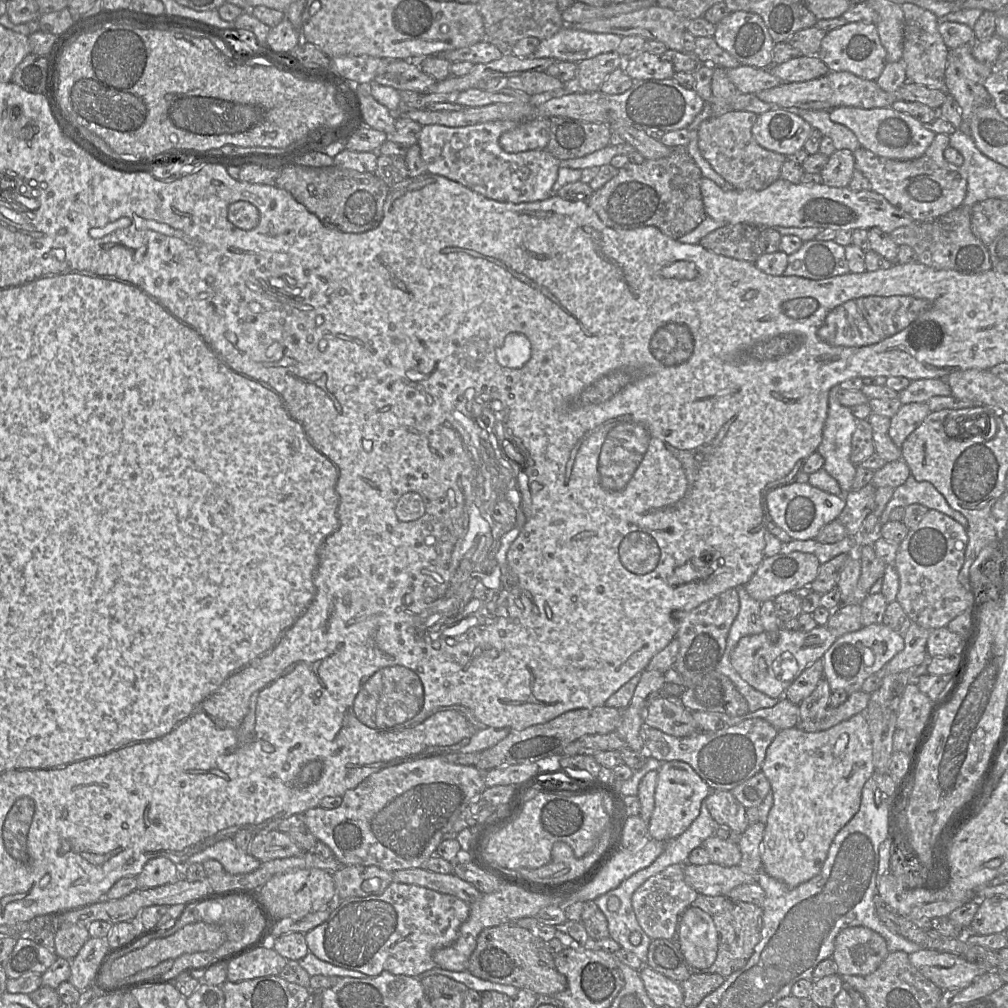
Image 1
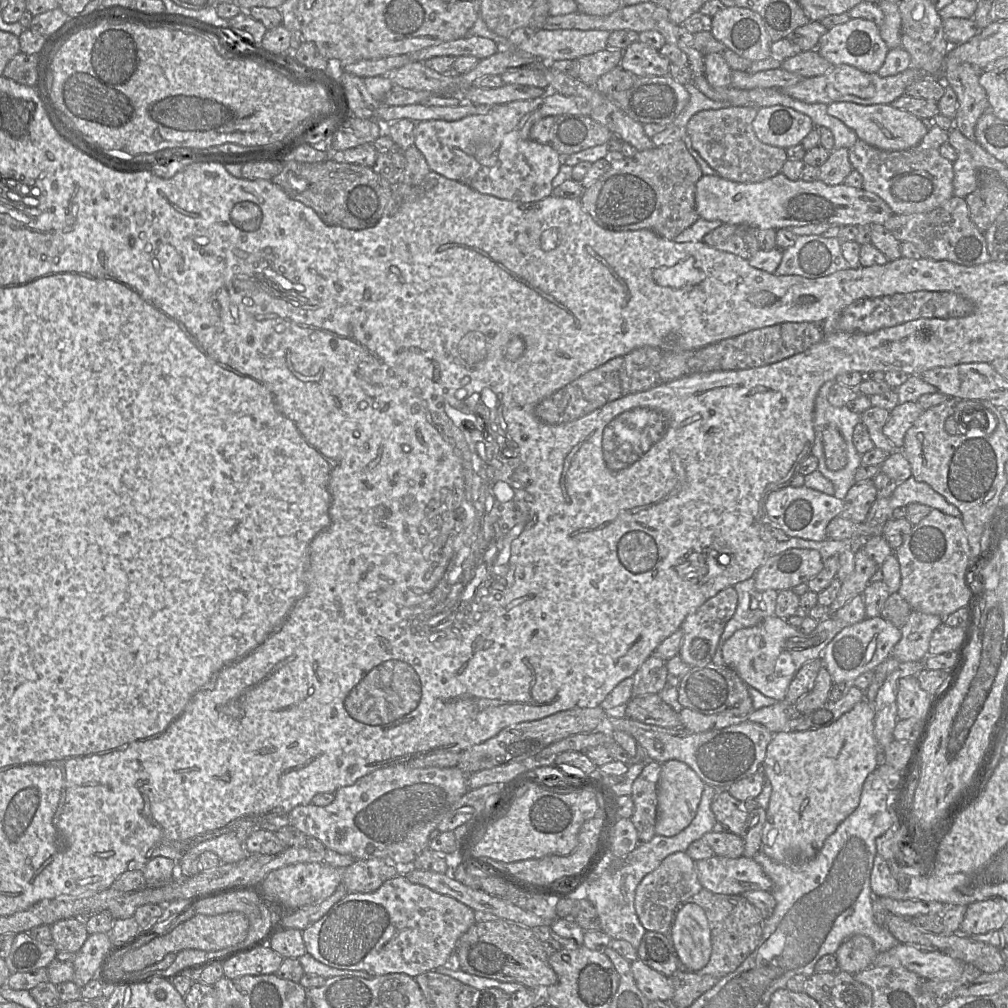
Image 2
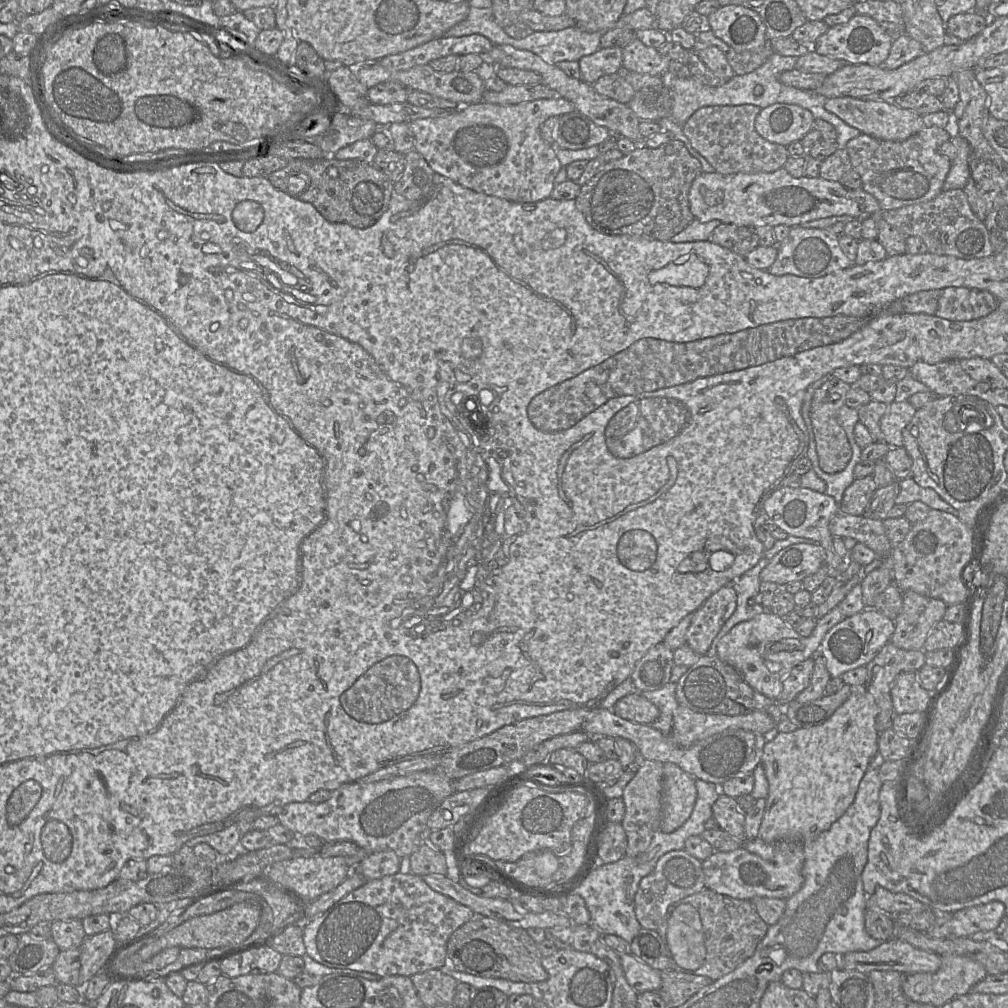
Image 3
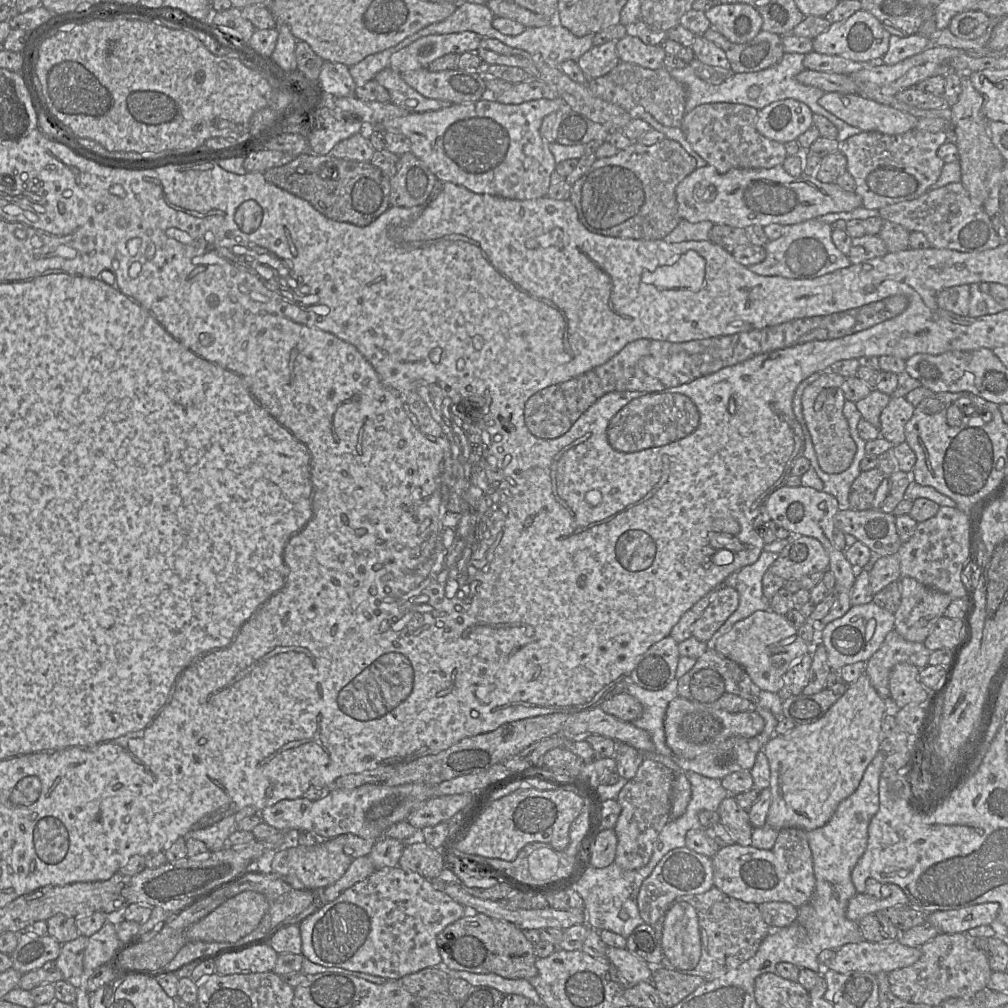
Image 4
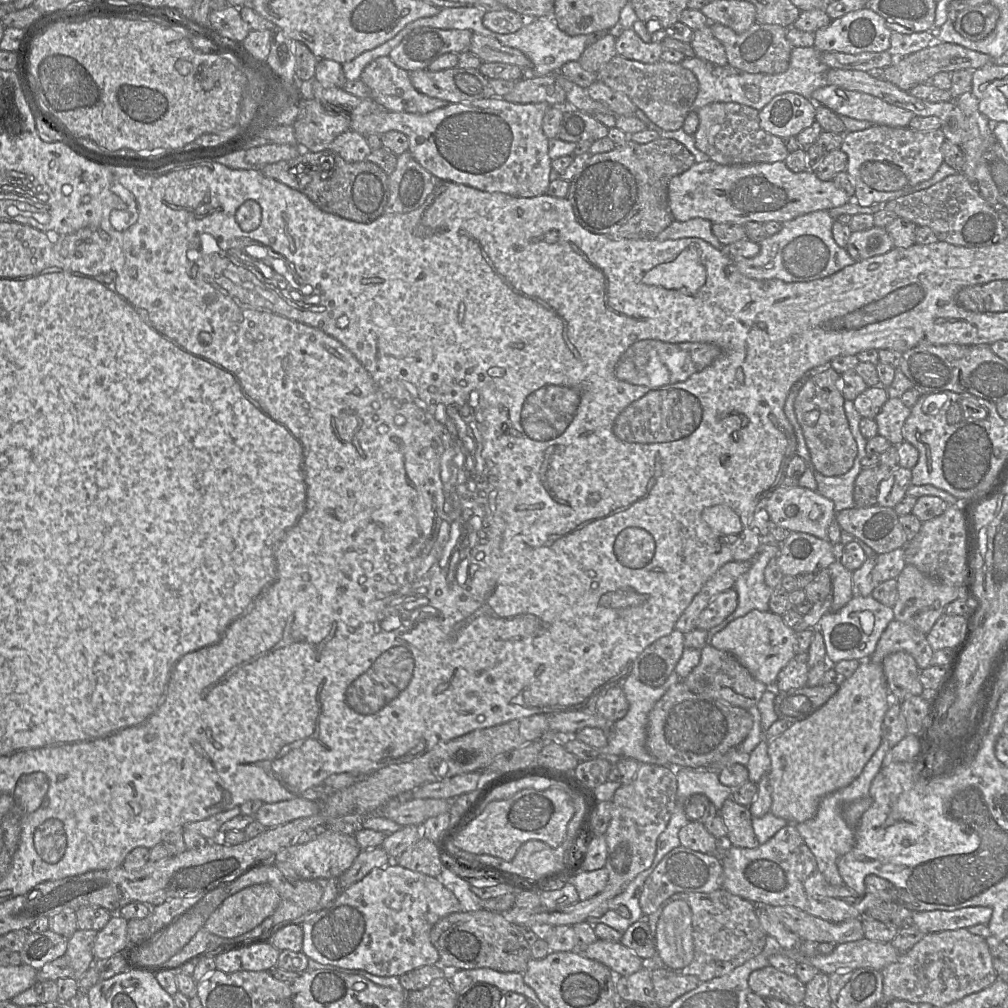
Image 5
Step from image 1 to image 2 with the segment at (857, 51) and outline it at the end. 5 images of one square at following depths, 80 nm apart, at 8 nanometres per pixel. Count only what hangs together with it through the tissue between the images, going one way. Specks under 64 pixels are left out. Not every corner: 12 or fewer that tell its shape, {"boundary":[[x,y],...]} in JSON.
{"boundary":[[872,21],[833,26],[816,49],[832,66],[878,73],[889,48]]}

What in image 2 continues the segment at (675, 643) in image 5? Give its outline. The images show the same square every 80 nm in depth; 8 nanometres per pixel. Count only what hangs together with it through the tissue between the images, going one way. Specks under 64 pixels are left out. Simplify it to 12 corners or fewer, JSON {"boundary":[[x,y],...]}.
{"boundary":[[655,652],[633,675],[632,697],[658,694],[667,661]]}

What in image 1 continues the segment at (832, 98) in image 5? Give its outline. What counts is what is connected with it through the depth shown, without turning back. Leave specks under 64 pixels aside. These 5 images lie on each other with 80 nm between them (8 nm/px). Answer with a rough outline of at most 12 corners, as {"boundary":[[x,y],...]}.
{"boundary":[[840,106],[830,119],[863,148],[920,158],[936,136],[891,106]]}

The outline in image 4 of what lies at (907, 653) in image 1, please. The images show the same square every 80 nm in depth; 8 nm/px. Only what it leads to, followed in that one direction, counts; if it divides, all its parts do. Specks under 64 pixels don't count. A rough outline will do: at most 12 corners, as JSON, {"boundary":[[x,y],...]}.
{"boundary":[[901,577],[894,630],[924,642],[953,598]]}

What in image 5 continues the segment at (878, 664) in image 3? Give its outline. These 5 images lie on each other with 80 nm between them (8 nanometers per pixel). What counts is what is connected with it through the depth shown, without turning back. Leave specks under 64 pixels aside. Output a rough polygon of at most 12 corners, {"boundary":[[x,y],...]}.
{"boundary":[[893,619],[869,660],[904,651],[920,670],[931,666],[934,651],[927,634]]}

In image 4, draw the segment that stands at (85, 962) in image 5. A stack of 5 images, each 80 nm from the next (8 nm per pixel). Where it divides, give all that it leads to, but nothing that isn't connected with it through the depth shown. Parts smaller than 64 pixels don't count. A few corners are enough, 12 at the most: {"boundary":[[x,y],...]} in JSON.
{"boundary":[[89,937],[62,944],[56,964],[63,980],[78,988],[83,982]]}

